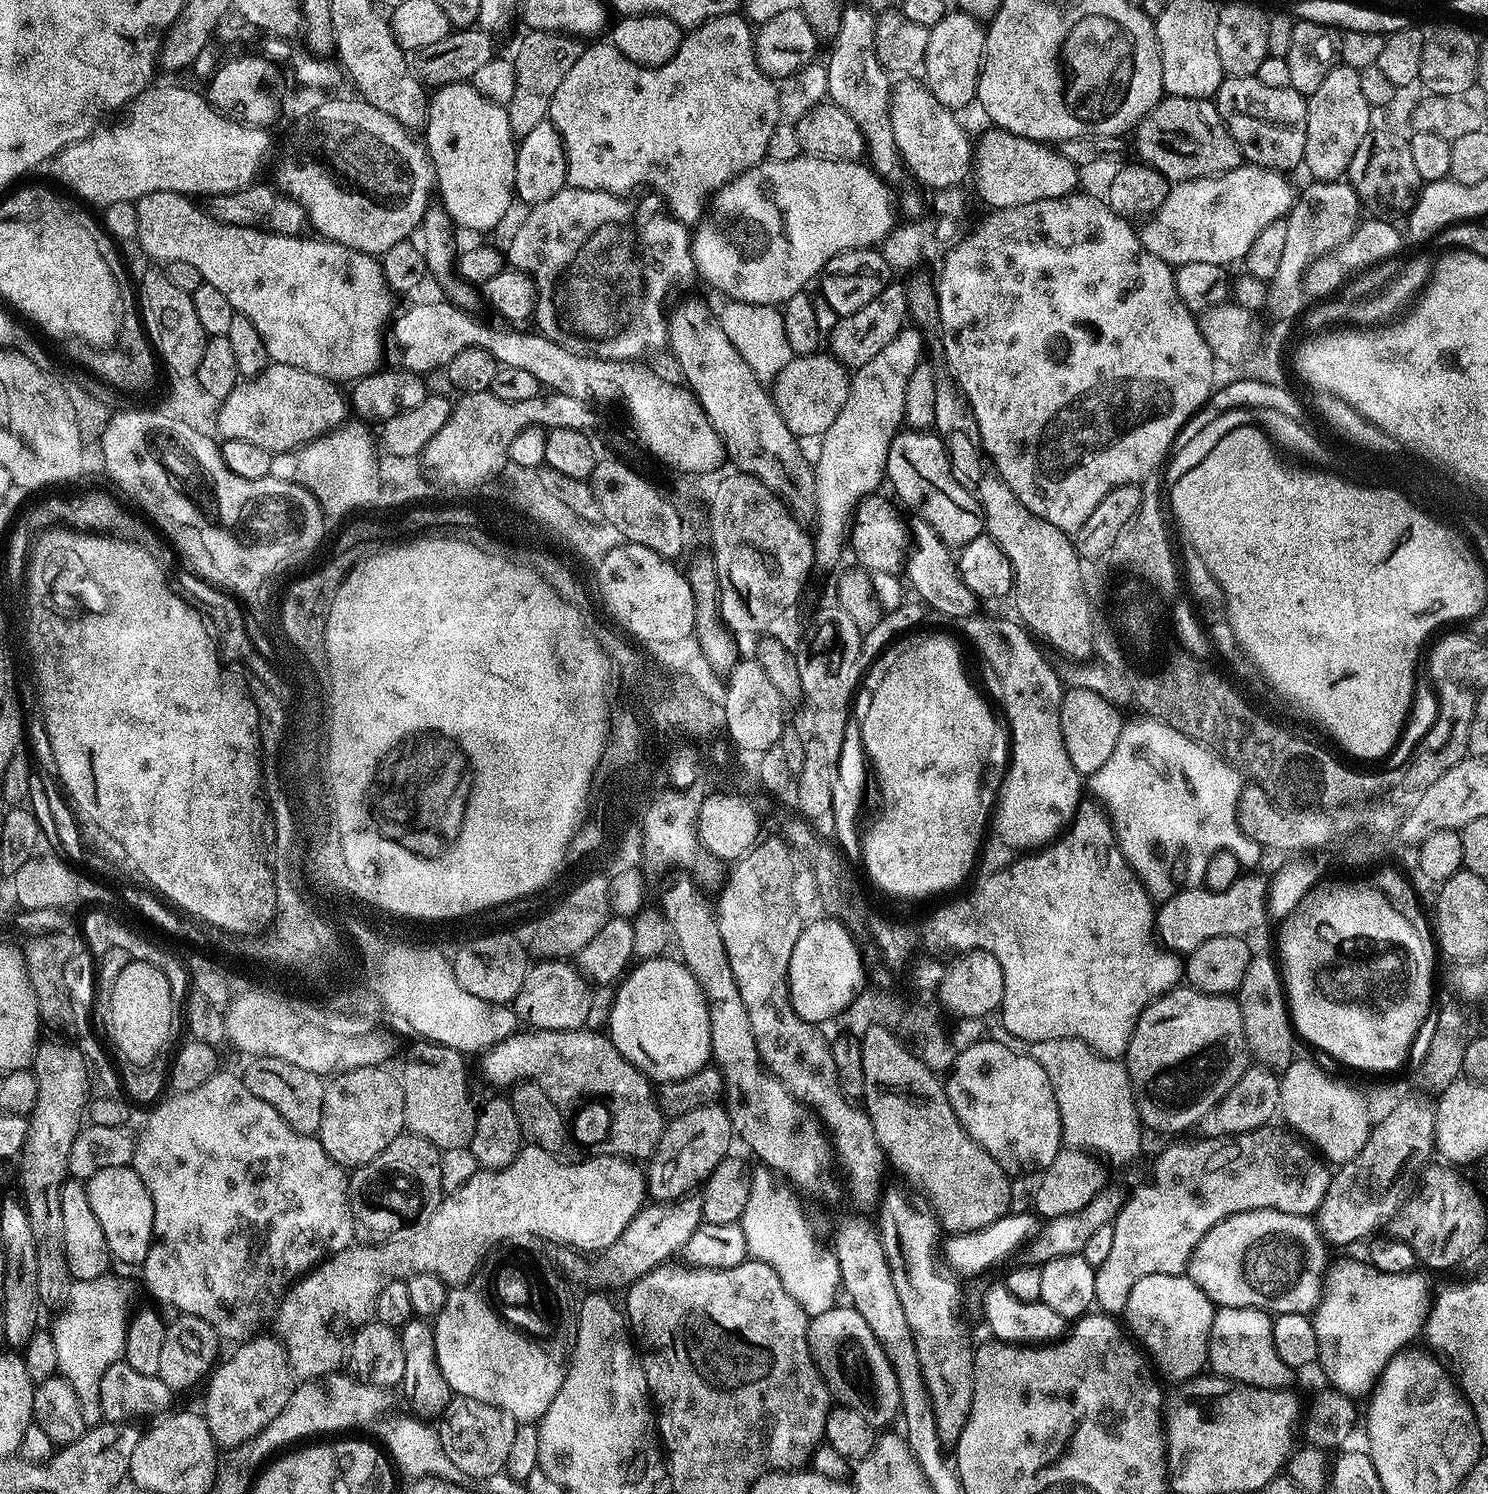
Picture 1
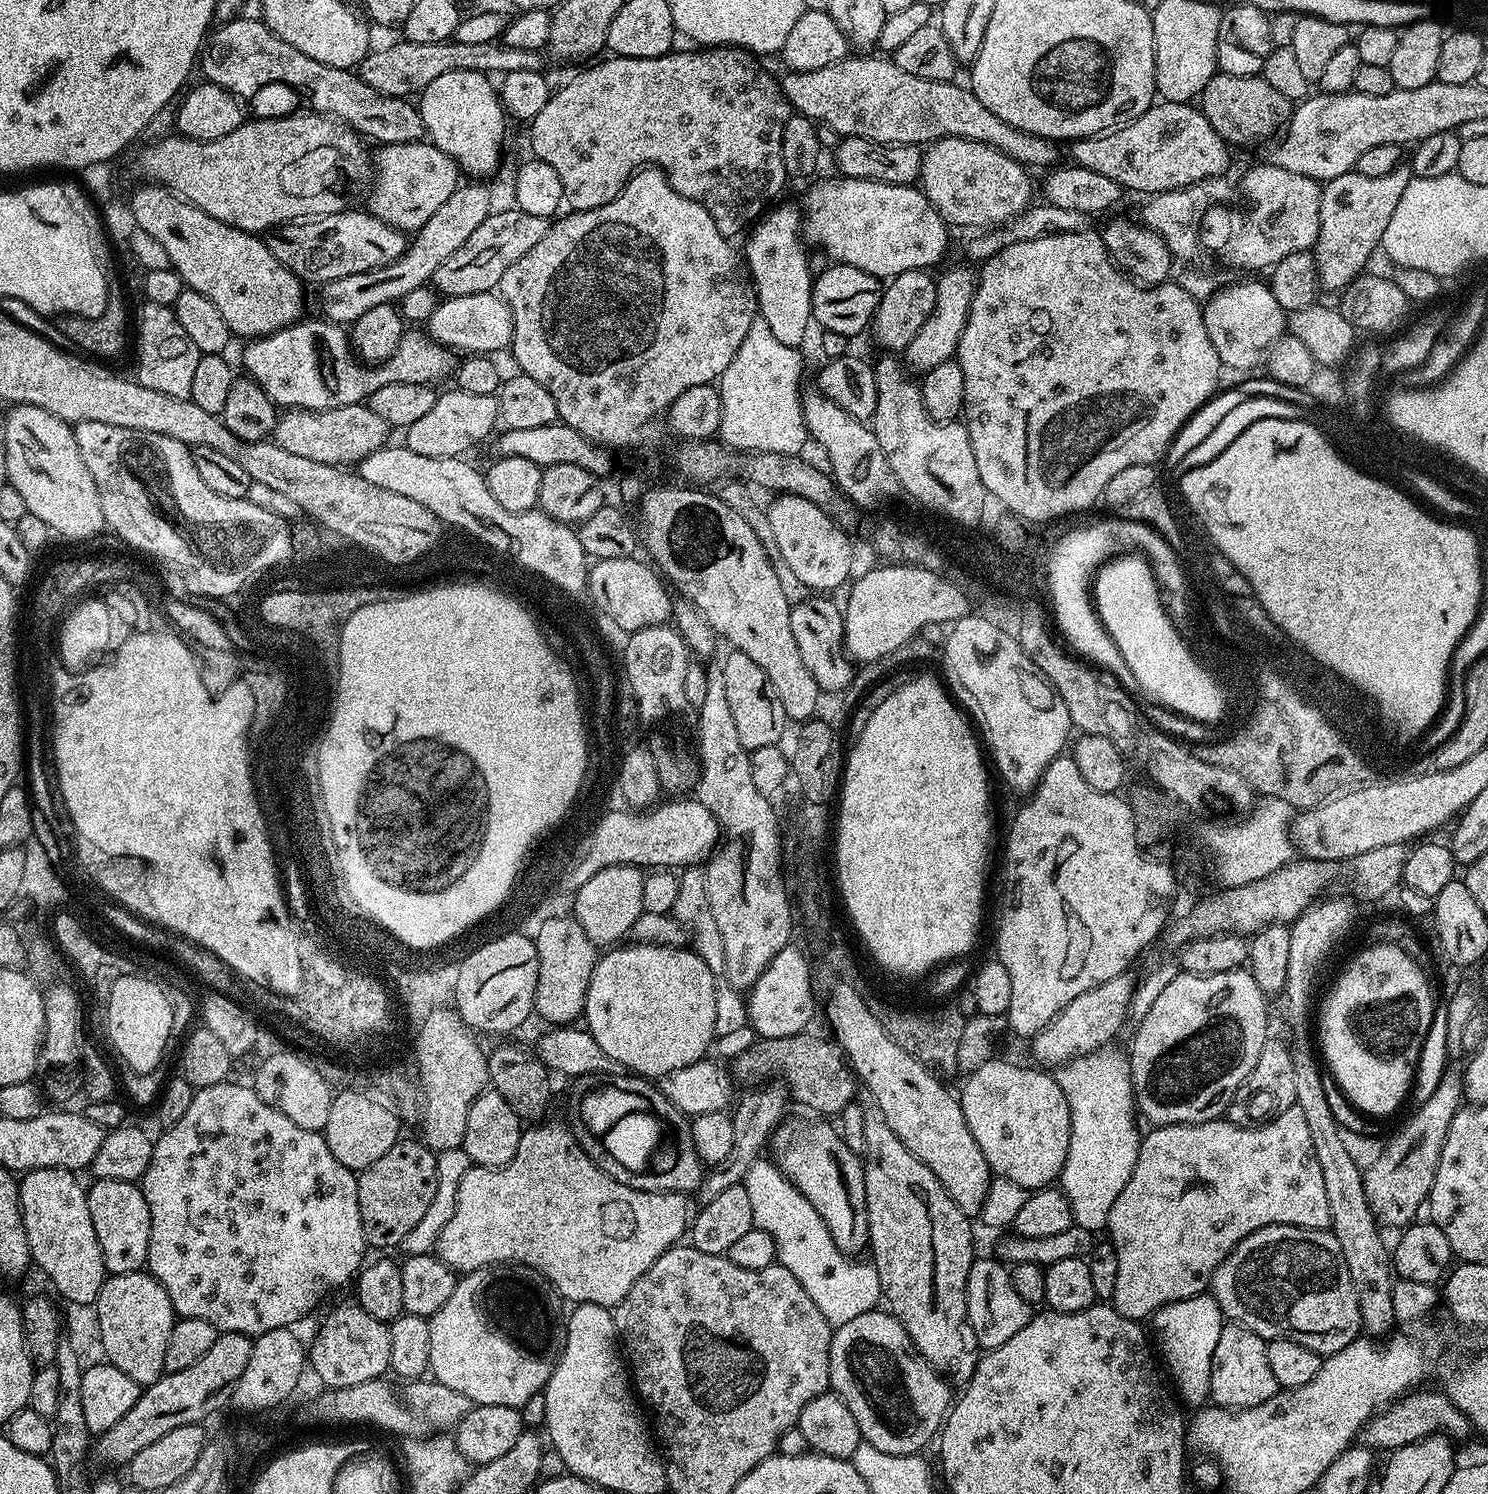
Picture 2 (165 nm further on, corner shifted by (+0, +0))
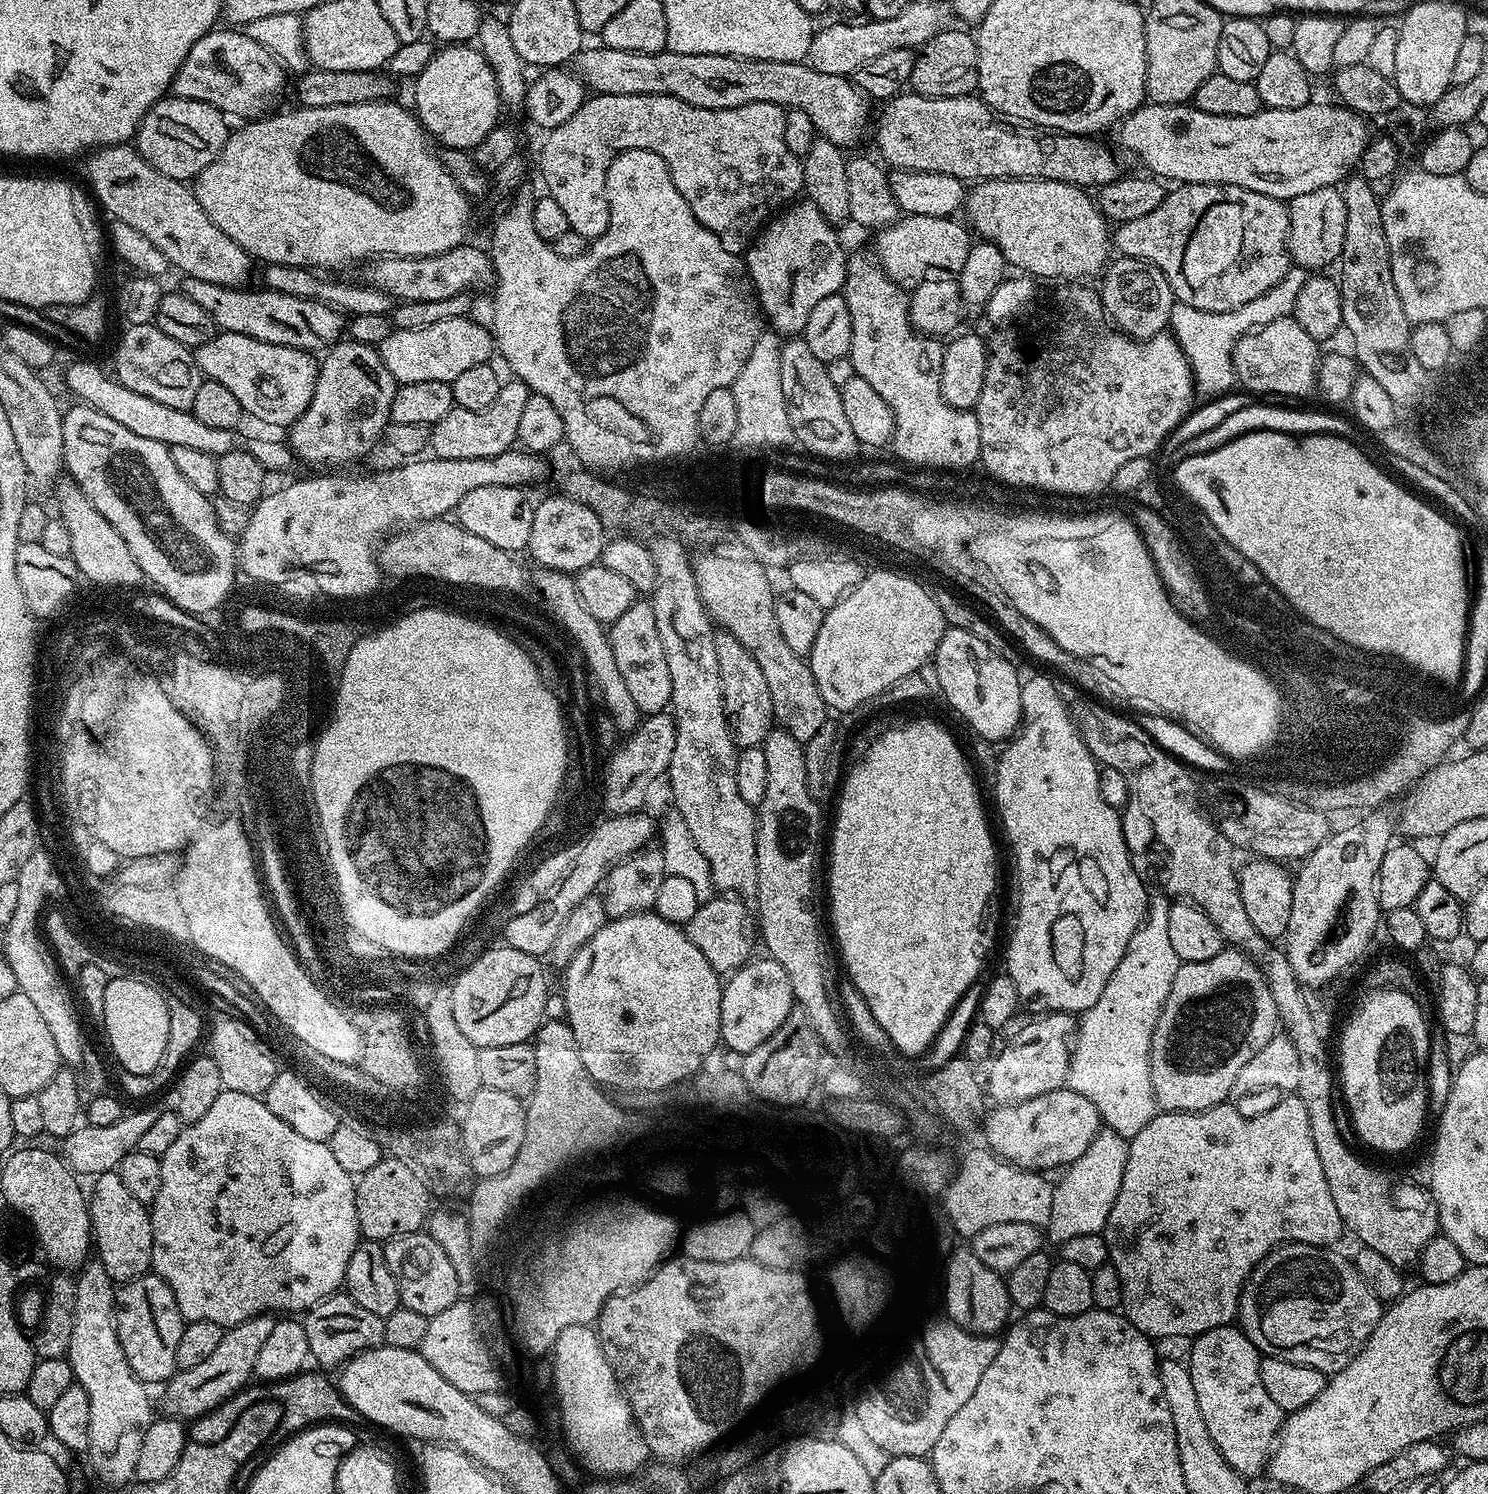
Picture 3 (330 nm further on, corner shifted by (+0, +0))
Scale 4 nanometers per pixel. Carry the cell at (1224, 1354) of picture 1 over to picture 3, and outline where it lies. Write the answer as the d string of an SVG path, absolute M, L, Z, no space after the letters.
M1236 1326L1204 1332L1191 1344L1192 1349L1186 1355L1190 1382L1194 1382L1206 1430L1221 1460L1245 1478L1263 1473L1270 1459L1269 1449L1279 1437L1286 1414L1266 1394L1266 1386L1262 1386L1262 1354Z

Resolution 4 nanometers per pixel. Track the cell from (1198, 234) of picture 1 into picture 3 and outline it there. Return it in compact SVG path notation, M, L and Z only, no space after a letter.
M1333 186L1322 190L1310 190L1310 194L1298 194L1288 204L1288 254L1293 265L1309 270L1324 270L1327 264L1335 265L1340 259L1342 238L1346 238L1346 202L1344 193Z

